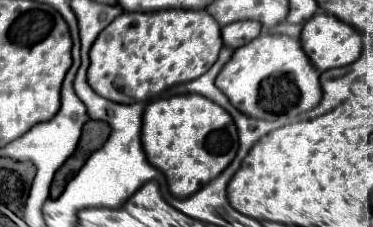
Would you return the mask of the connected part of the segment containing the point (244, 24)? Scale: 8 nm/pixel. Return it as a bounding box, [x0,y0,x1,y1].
[222,20,262,48]

